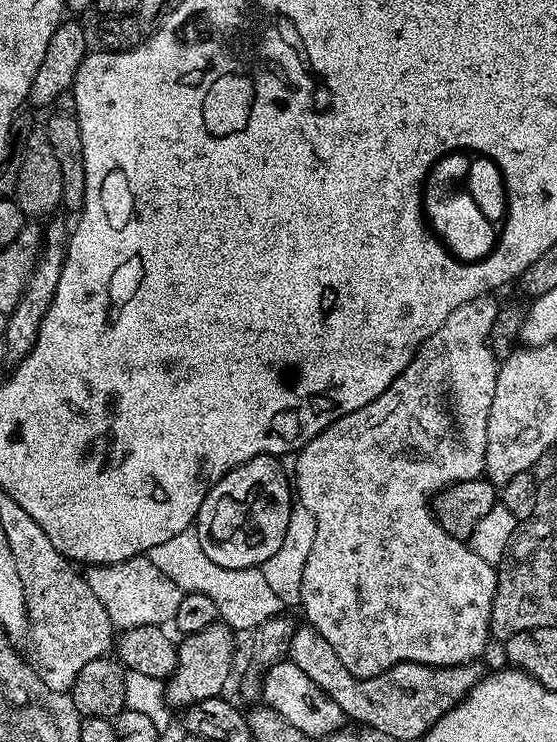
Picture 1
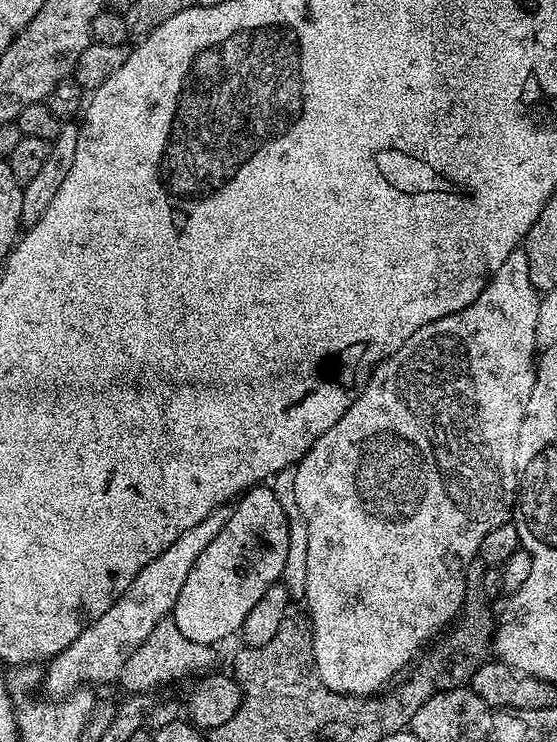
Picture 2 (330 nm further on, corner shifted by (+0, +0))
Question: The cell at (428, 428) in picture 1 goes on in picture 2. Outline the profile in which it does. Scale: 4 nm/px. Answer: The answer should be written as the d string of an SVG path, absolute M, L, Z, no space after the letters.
M523 250L512 252L510 258L498 266L486 290L482 290L482 294L478 294L478 298L474 298L466 310L422 326L418 334L406 338L402 347L386 357L372 371L362 394L358 394L350 410L346 410L346 414L342 414L342 418L338 418L338 422L334 422L334 426L330 426L330 430L326 430L326 434L314 442L314 446L310 446L310 450L296 465L295 497L309 527L306 612L312 621L318 678L322 678L330 690L344 696L371 696L379 693L389 683L387 680L391 676L404 667L407 669L417 659L416 651L420 647L423 649L437 635L435 632L439 628L448 623L451 625L461 615L465 607L464 595L468 592L468 567L472 559L475 561L479 557L482 538L486 538L494 526L502 526L513 519L520 486L518 430L522 430L522 418L526 418L526 406L530 402L530 390L534 390L538 363L536 331L540 297L541 293L537 292L534 282L530 282L530 262L526 262L526 254Z

